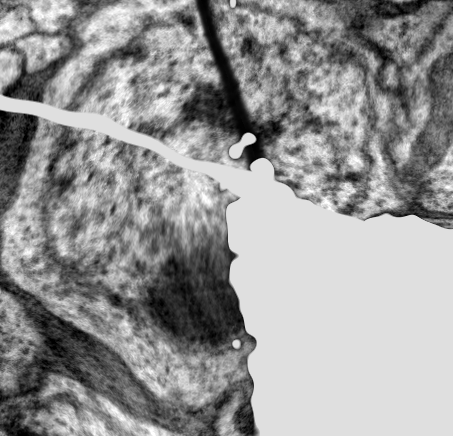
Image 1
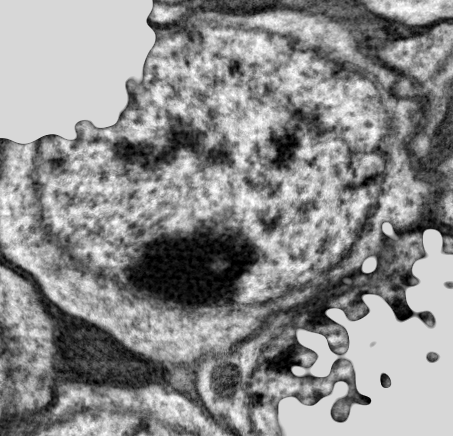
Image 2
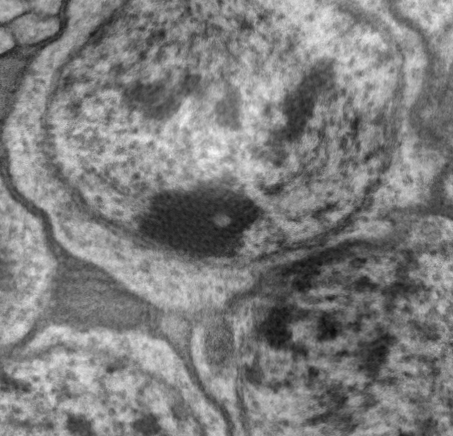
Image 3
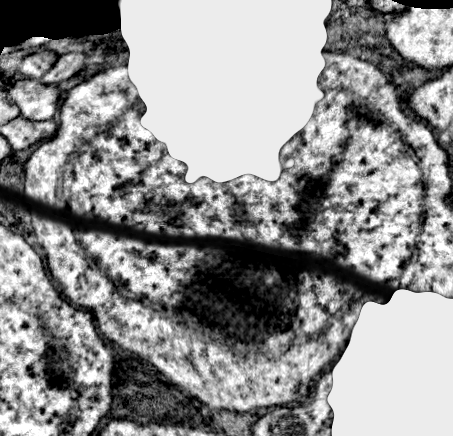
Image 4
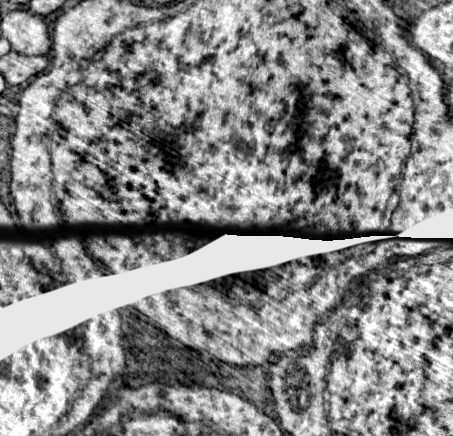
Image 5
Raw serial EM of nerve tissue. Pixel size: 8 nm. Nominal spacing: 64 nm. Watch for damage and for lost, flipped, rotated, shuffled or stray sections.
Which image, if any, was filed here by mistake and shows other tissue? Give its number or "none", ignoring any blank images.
none

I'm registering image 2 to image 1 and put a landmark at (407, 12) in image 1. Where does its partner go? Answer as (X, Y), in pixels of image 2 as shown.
(420, 35)

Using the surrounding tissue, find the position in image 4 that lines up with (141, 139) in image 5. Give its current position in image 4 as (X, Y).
(144, 205)

